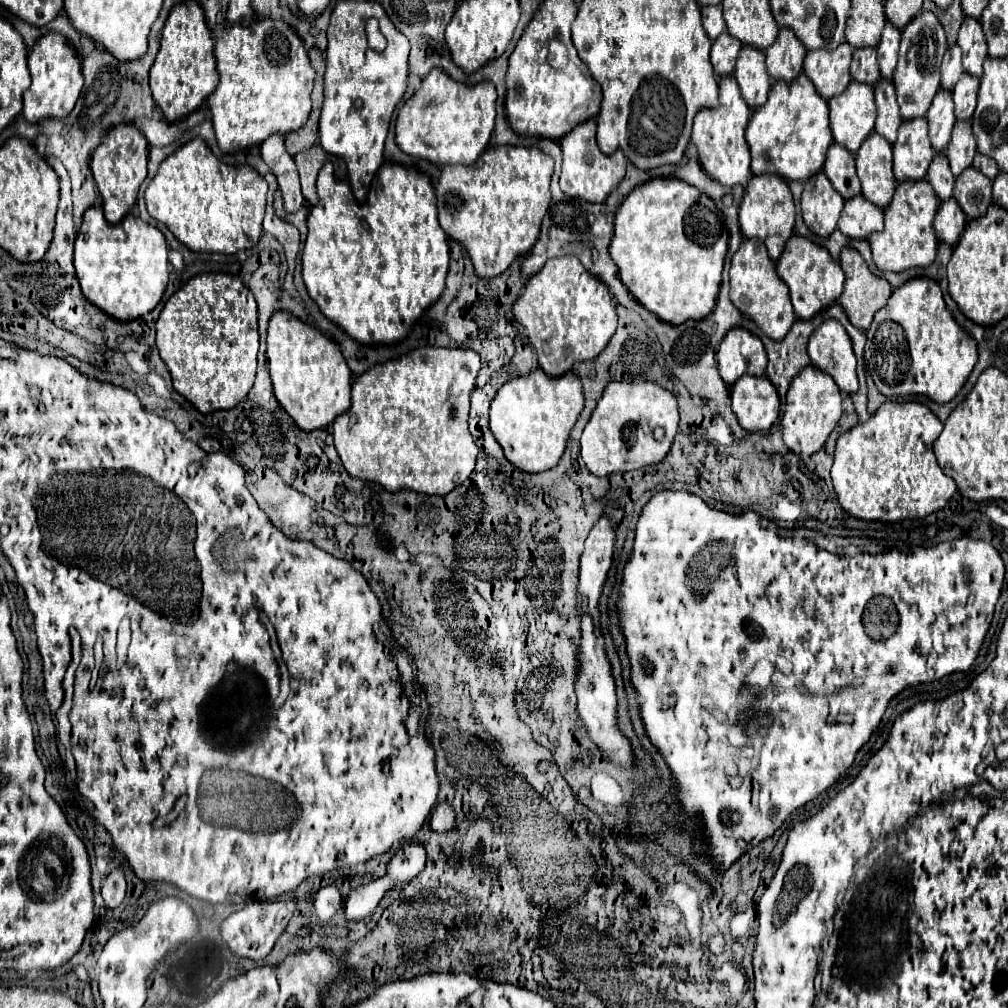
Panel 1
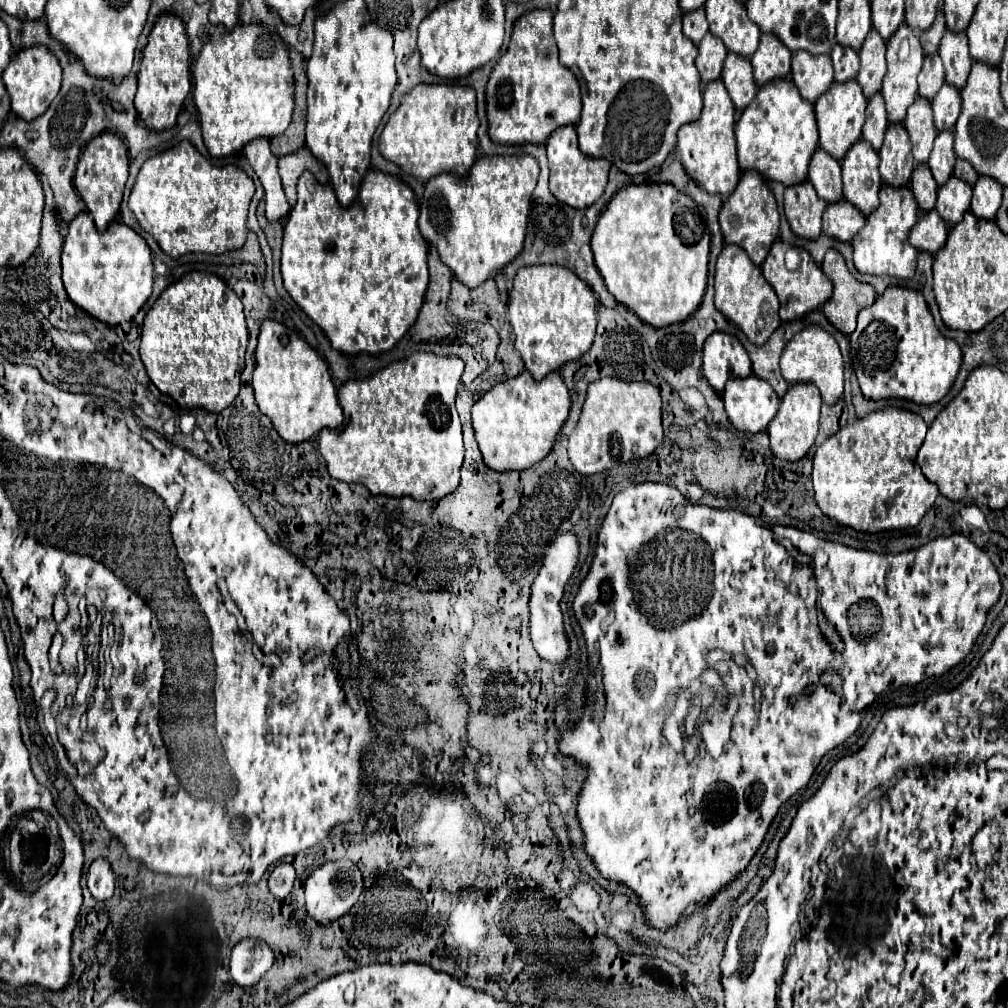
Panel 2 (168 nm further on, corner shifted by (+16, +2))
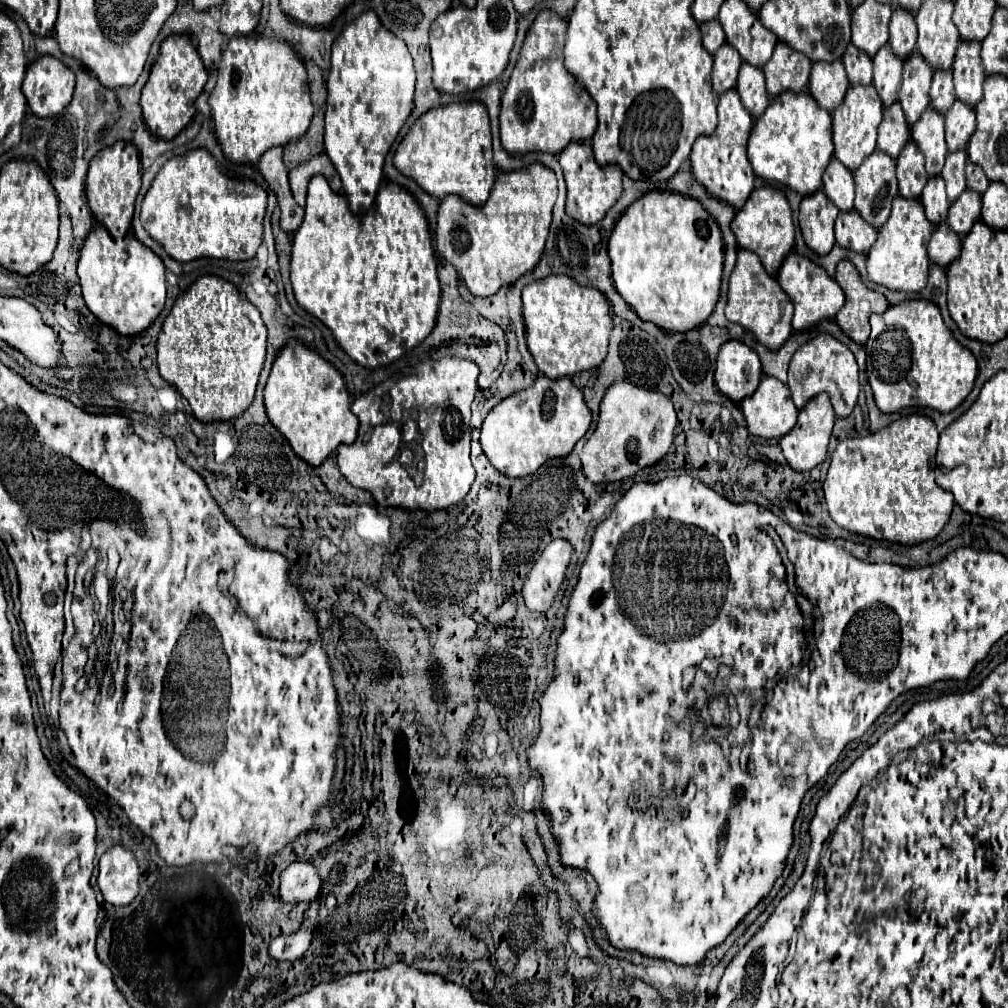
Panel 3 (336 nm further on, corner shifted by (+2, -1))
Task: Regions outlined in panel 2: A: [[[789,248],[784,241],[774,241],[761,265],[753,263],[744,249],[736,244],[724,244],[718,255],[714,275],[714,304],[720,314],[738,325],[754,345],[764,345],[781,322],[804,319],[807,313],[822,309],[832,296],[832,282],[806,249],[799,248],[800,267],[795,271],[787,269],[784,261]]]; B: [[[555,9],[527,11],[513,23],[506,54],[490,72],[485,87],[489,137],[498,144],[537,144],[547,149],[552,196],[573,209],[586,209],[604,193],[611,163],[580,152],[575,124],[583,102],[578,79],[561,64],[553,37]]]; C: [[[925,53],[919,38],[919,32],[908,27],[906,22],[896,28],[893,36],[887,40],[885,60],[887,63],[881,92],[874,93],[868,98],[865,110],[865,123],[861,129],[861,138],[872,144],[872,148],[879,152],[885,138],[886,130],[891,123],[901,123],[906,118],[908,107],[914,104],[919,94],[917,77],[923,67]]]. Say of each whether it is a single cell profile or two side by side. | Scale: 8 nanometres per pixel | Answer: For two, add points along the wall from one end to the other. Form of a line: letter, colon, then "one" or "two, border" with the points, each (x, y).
A: two, border (759, 265), (761, 274), (777, 296), (778, 316), (781, 321)
B: two, border (574, 124), (559, 126), (548, 137), (545, 144)
C: two, border (881, 92), (880, 94), (884, 99), (886, 116), (890, 123)

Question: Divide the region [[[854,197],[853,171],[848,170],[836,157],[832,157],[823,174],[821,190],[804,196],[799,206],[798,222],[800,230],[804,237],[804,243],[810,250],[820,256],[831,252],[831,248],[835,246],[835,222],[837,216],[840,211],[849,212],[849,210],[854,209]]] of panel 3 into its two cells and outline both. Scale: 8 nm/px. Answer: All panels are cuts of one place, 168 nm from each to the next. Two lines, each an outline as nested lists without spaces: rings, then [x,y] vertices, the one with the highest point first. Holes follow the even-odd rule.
[[[832,157],[830,164],[826,167],[821,190],[828,196],[828,200],[842,212],[854,209],[855,182],[853,171],[848,170],[836,157]]]
[[[822,190],[803,198],[798,222],[804,243],[820,256],[830,253],[835,246],[835,222],[841,210]]]

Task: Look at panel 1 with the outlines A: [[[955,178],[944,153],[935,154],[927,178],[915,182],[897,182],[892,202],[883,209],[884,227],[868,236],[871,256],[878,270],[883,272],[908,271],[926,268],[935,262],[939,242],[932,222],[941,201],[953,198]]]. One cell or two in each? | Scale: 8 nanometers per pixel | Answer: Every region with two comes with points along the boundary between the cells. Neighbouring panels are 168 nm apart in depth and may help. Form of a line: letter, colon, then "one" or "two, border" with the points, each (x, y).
A: two, border (927, 179), (927, 182), (941, 200)

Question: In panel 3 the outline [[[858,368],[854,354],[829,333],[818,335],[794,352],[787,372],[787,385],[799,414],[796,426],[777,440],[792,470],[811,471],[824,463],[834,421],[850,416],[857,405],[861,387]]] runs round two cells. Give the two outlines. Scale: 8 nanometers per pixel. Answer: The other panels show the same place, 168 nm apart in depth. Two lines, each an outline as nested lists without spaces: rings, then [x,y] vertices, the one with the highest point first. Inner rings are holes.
[[[823,333],[811,339],[794,352],[789,364],[787,385],[794,405],[800,411],[805,408],[809,400],[813,399],[813,396],[826,392],[830,397],[835,416],[837,418],[850,416],[857,405],[856,400],[860,393],[858,368],[854,354],[829,333]]]
[[[826,392],[813,396],[805,408],[799,411],[796,426],[788,434],[782,436],[782,439],[777,440],[792,470],[796,472],[811,471],[824,463],[836,418],[834,409],[831,407],[830,397]]]

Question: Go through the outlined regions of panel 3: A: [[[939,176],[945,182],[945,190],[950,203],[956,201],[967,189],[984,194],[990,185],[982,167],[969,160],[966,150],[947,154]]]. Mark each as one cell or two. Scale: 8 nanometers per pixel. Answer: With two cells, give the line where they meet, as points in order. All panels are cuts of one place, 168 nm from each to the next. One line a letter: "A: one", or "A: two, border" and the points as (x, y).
A: two, border (968, 158), (964, 167), (966, 189)

